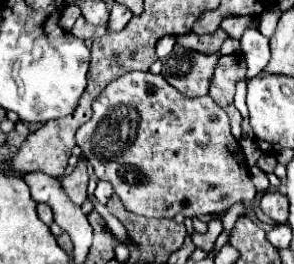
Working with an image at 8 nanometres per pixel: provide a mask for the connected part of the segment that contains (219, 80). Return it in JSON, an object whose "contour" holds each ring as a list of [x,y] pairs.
{"contour":[[[233,53],[233,55],[223,55],[221,61],[217,63],[209,95],[217,99],[221,109],[229,115],[231,121],[231,133],[235,139],[241,139],[241,113],[233,105],[233,95],[235,95],[235,85],[239,79],[243,79],[247,73],[247,61],[243,53]]]}

